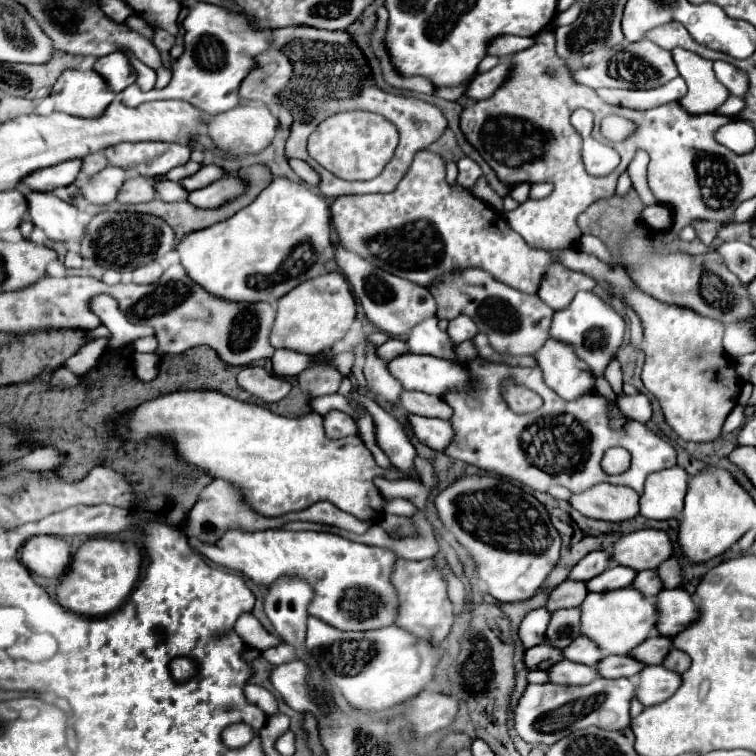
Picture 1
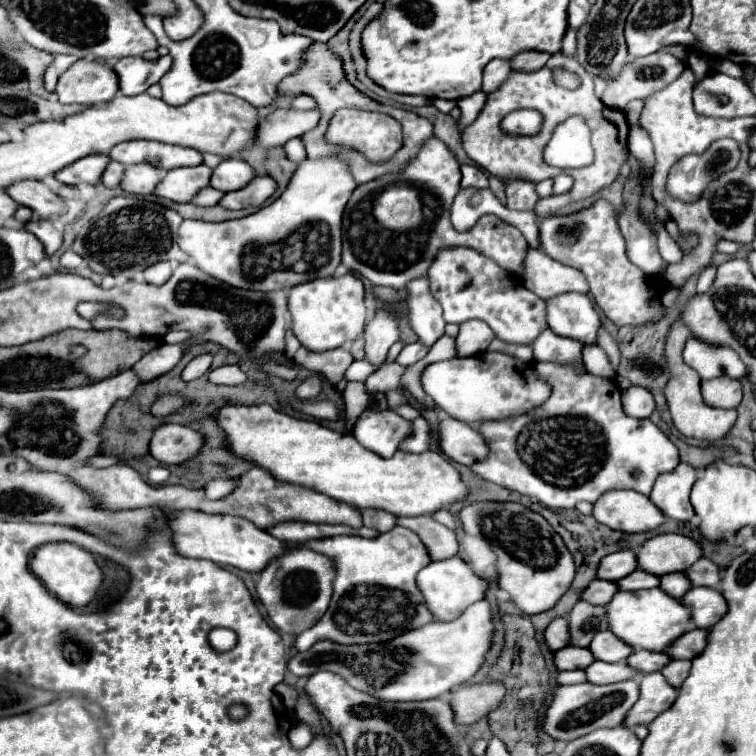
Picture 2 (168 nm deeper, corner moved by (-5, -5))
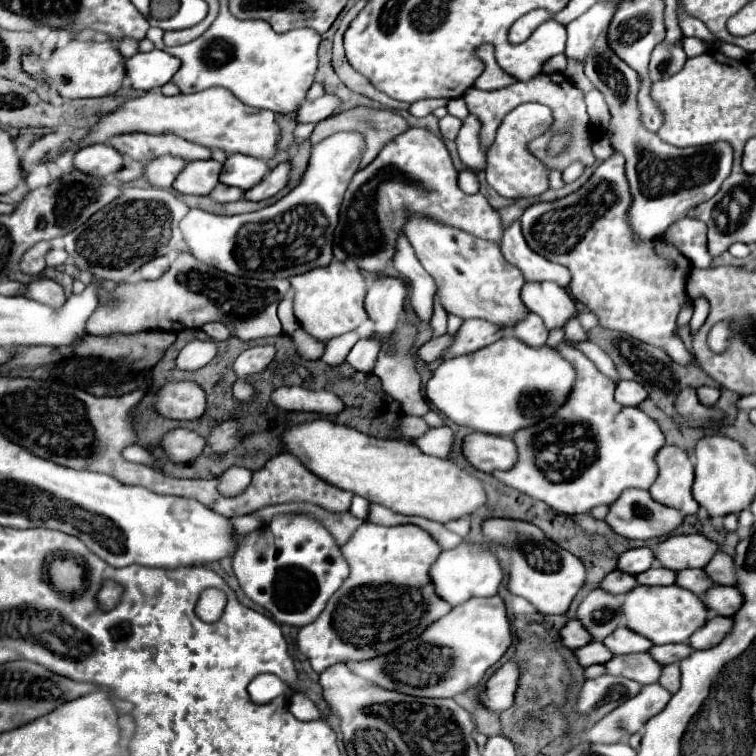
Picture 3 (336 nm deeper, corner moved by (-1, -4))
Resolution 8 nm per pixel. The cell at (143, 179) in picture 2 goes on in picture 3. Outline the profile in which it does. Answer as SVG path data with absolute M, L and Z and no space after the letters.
M171 155L157 157L157 159L153 159L151 163L145 165L145 179L149 181L149 185L169 189L171 183L175 181L175 177L179 175L179 171L185 165L187 163L183 159L179 159L179 157L171 157Z

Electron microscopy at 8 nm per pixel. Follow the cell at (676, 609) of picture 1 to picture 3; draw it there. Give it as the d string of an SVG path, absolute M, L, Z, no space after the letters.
M713 585L705 595L703 603L707 603L709 611L731 617L739 607L741 607L741 593L735 587L723 587L723 585Z

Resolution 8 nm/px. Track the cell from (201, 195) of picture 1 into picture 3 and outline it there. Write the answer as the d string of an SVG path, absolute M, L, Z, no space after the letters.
M279 163L275 169L271 169L267 173L267 177L263 177L261 183L257 183L249 191L245 191L243 199L247 199L247 201L263 201L263 199L269 199L269 197L277 195L287 185L289 171L291 171L289 163Z

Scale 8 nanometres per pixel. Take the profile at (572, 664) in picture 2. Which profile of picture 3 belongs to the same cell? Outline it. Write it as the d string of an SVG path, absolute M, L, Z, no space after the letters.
M595 641L583 645L583 649L575 649L573 655L577 657L581 667L589 667L589 665L595 665L595 663L605 663L613 657L609 653L609 649L605 649L601 643L595 643Z

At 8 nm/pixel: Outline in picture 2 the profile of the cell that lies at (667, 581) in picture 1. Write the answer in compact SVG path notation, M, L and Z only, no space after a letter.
M701 558L699 562L695 562L695 566L691 566L691 570L687 570L685 574L689 574L693 586L717 588L721 582L721 568L709 558Z

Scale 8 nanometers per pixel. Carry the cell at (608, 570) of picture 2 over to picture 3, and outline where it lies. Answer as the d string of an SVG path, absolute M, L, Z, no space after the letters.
M629 549L627 553L619 555L619 563L617 563L617 569L623 571L623 573L631 573L631 575L637 575L637 573L643 573L643 569L649 569L653 567L653 553L651 549Z

